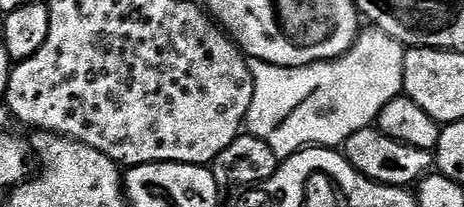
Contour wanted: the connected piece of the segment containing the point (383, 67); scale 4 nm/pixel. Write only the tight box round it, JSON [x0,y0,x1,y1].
[245,28,407,155]

